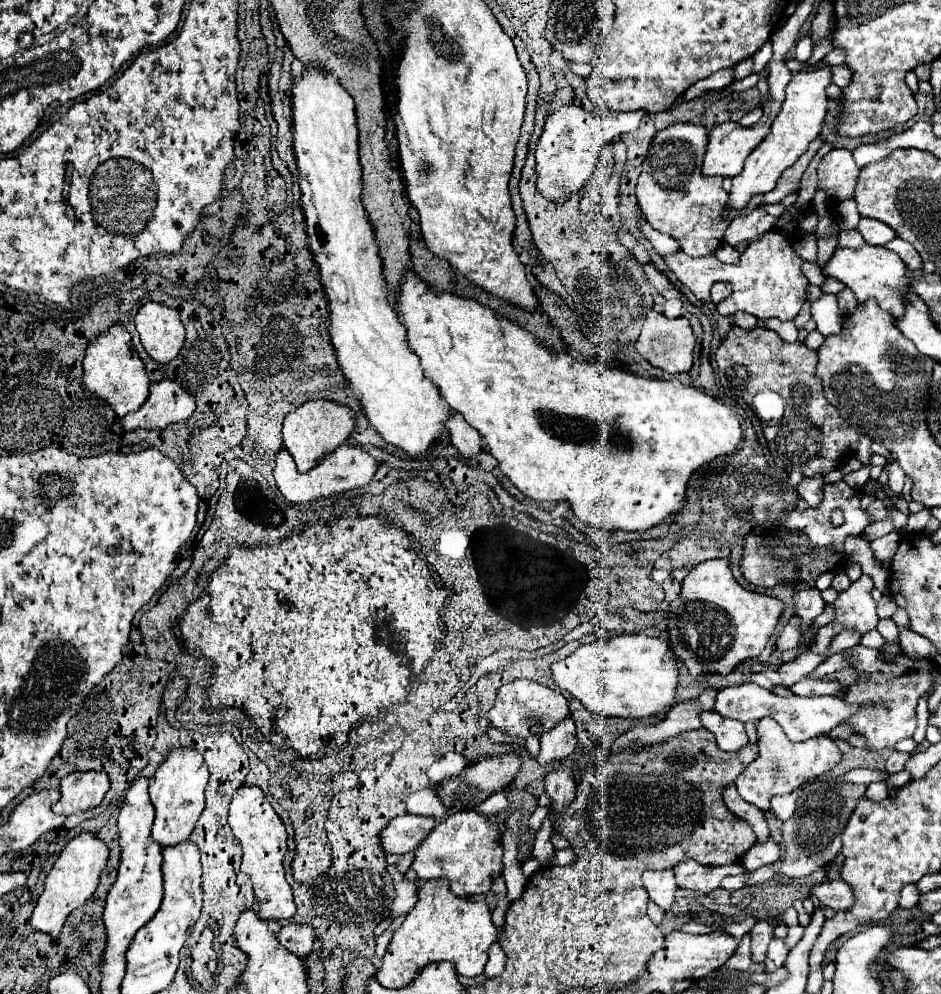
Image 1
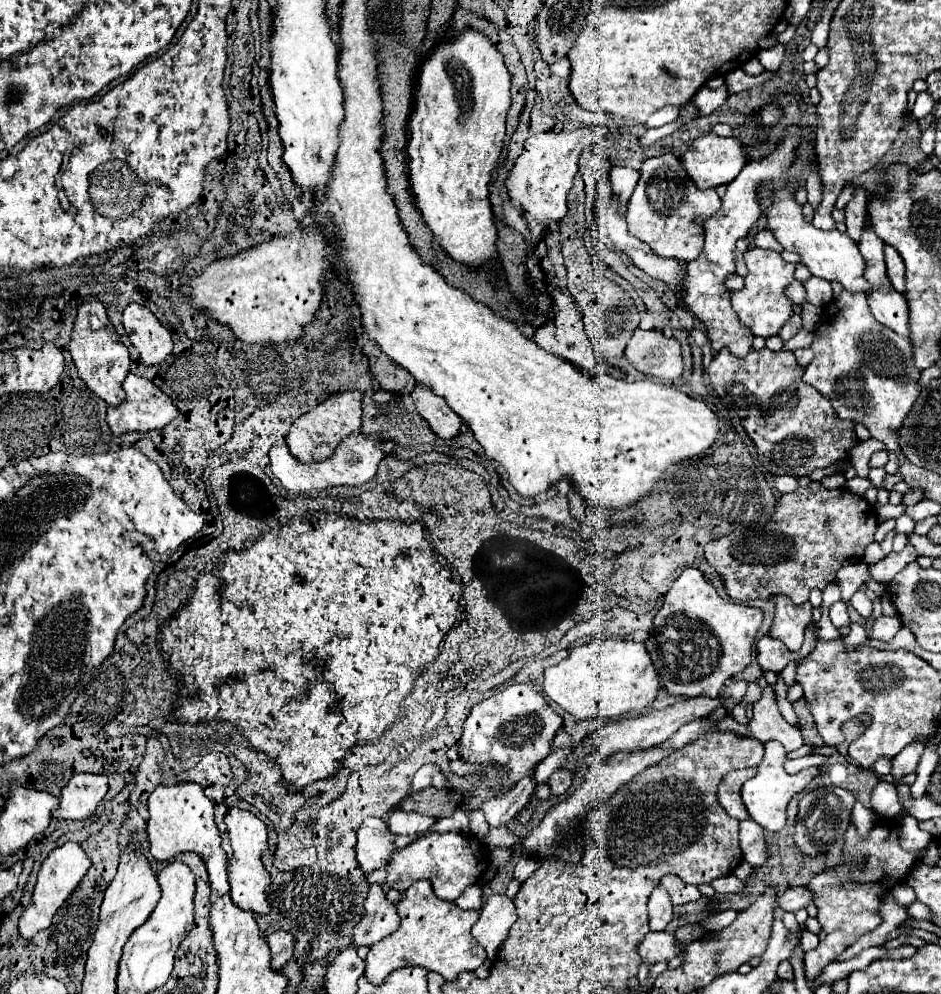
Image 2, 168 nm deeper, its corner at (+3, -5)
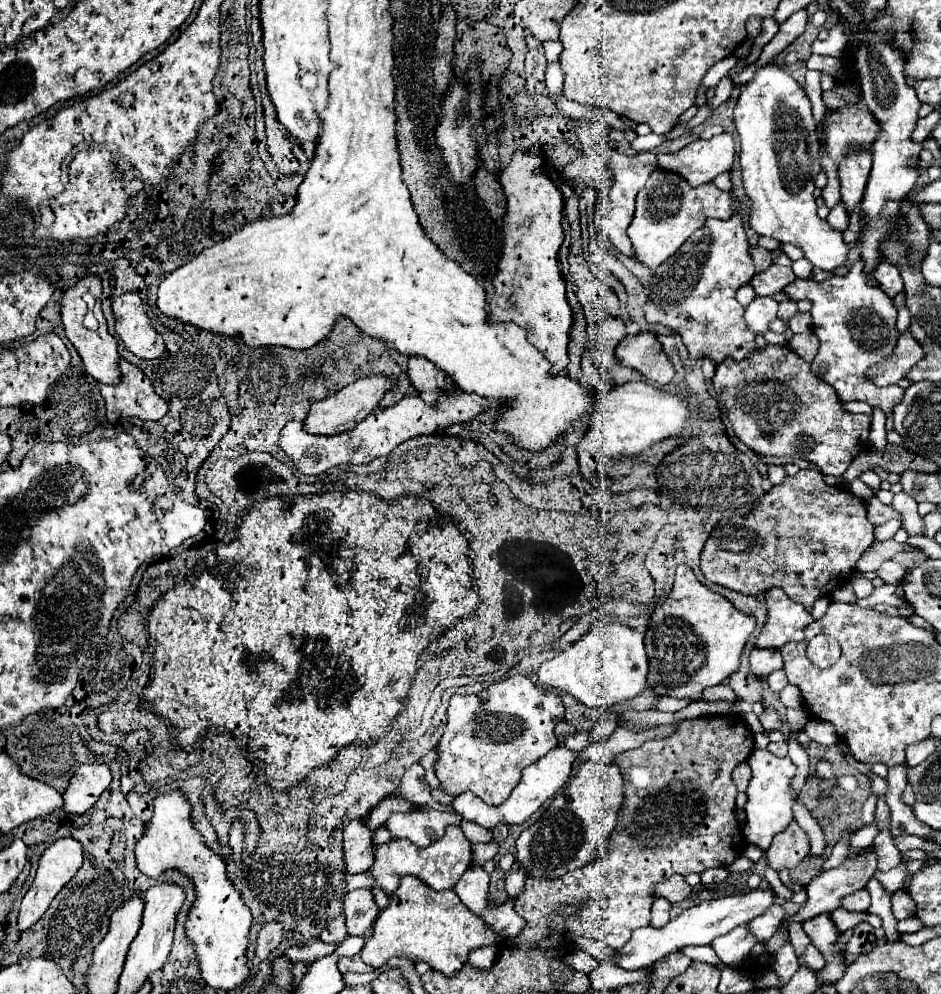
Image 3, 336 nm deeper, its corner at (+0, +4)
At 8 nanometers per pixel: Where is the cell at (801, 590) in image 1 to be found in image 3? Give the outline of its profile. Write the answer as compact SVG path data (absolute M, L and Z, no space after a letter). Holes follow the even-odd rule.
M770 589L766 593L768 621L756 639L756 647L782 647L786 641L802 641L804 627L812 621L812 613L792 601L782 589Z

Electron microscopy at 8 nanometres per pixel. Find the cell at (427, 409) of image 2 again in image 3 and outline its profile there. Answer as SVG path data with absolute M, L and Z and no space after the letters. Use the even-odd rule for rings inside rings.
M410 357L408 379L428 405L436 405L438 397L446 393L446 375L424 357Z

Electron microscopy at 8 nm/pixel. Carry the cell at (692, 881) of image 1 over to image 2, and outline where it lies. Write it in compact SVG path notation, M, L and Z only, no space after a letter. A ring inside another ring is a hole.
M663 876L661 886L667 890L673 904L687 904L701 898L701 892L697 890L697 886L685 884L679 876Z

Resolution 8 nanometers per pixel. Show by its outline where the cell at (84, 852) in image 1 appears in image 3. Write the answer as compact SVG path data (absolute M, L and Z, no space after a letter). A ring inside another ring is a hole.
M62 837L58 841L54 841L42 855L40 855L40 863L36 869L36 877L32 883L32 889L28 889L28 893L22 899L20 905L20 915L18 915L18 929L28 929L32 927L42 915L44 911L50 907L50 901L60 893L60 889L76 875L76 871L82 867L82 845L80 841L76 841L74 837Z

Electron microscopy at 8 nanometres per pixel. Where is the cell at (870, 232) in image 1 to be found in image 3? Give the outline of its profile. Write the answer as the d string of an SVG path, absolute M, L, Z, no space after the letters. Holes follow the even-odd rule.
M862 153L862 157L854 157L854 161L846 161L846 165L842 165L842 169L838 171L840 187L842 187L842 203L848 215L862 201L870 167L872 167L872 155Z

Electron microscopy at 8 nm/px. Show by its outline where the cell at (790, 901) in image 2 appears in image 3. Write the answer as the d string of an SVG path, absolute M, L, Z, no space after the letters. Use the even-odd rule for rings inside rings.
M756 889L756 891L742 893L742 895L720 897L720 899L712 899L712 901L704 901L700 905L688 907L676 919L672 919L668 925L664 925L660 929L650 927L650 925L636 929L632 933L632 939L628 941L628 945L624 945L618 951L616 963L622 969L642 969L642 967L654 965L658 959L682 949L682 947L710 945L716 937L726 935L732 929L736 929L738 925L744 925L744 923L752 921L754 917L762 915L770 905L774 905L774 901L776 901L776 893L772 889Z

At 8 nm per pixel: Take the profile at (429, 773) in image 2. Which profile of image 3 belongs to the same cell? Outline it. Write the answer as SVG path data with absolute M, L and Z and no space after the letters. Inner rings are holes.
M414 763L410 769L406 769L402 783L400 783L400 795L412 801L416 807L428 805L432 801L432 787L426 783L424 767L420 763Z

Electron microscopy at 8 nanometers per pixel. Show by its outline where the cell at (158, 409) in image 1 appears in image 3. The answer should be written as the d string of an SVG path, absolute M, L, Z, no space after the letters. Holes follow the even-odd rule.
M120 359L122 381L118 385L100 385L106 399L106 417L110 423L120 417L138 417L142 421L158 421L168 413L168 403L156 395L150 379L136 365Z

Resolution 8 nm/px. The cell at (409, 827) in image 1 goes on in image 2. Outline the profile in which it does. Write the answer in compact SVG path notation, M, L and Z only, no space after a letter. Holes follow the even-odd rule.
M367 818L357 830L357 862L359 868L369 874L377 868L385 868L391 854L395 852L393 848L393 838L387 824L381 818Z

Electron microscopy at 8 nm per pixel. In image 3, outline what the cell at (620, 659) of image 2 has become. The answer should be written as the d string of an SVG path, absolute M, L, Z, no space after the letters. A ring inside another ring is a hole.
M598 623L570 649L542 663L538 679L542 685L566 691L586 707L608 709L616 703L630 701L648 687L648 655L644 649L644 635L618 623Z

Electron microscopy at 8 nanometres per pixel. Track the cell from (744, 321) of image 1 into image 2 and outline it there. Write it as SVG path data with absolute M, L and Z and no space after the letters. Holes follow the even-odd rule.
M791 126L779 148L757 162L749 162L739 176L727 186L727 192L723 196L723 206L717 214L713 214L705 224L705 248L699 258L685 262L685 278L681 284L681 306L685 306L691 314L695 314L711 340L711 346L715 352L721 348L729 348L729 352L737 358L745 358L751 350L753 334L737 320L735 310L731 308L731 292L725 288L725 280L729 274L735 274L735 242L739 238L745 238L749 228L757 222L761 216L761 206L757 202L757 186L761 186L761 180L765 178L781 178L791 168L791 162L795 160L795 148L799 144L799 128Z

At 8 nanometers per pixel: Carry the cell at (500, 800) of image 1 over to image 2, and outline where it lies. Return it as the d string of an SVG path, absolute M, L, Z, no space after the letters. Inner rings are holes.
M457 810L455 814L451 814L449 818L441 818L433 824L431 832L461 832L467 834L469 832L469 818L465 810Z

